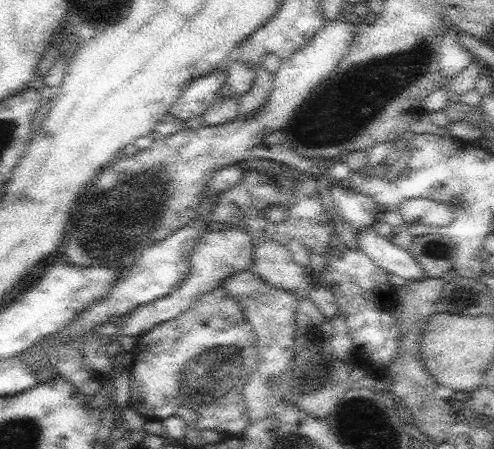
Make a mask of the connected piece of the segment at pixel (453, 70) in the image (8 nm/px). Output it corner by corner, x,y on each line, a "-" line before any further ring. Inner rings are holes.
447,25
439,50
439,66
444,81
458,77
473,60
475,56
459,41
459,31

